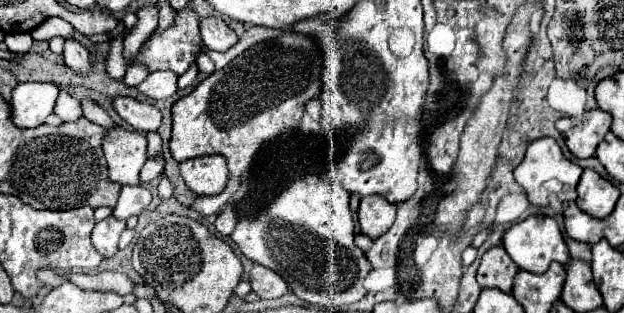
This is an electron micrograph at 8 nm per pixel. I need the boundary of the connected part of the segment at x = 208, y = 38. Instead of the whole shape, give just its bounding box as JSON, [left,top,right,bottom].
[200,16,238,52]

